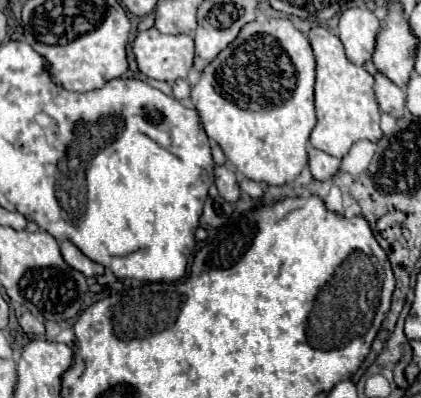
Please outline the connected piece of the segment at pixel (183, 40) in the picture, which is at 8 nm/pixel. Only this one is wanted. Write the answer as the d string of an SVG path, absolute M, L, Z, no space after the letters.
M158 29L138 33L132 53L140 73L156 81L186 79L194 65L194 39L190 35L164 35Z

